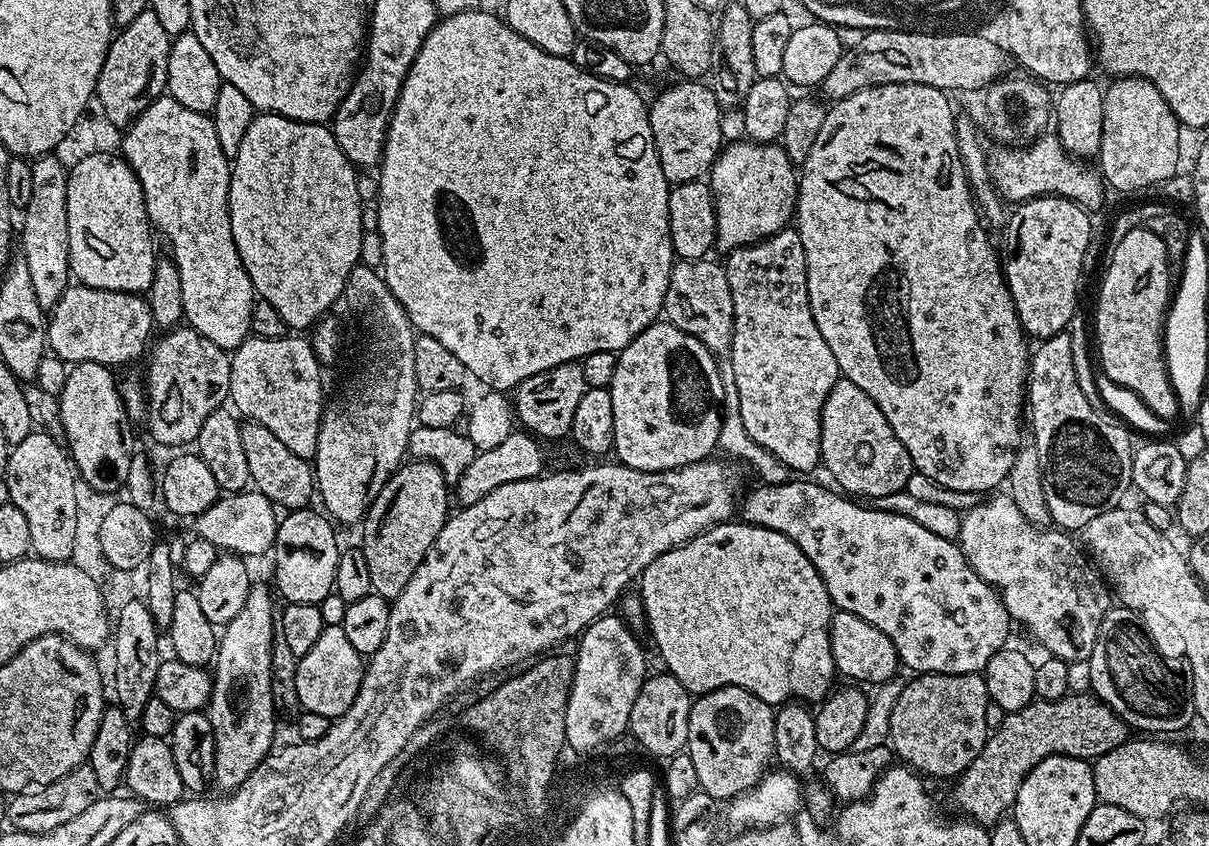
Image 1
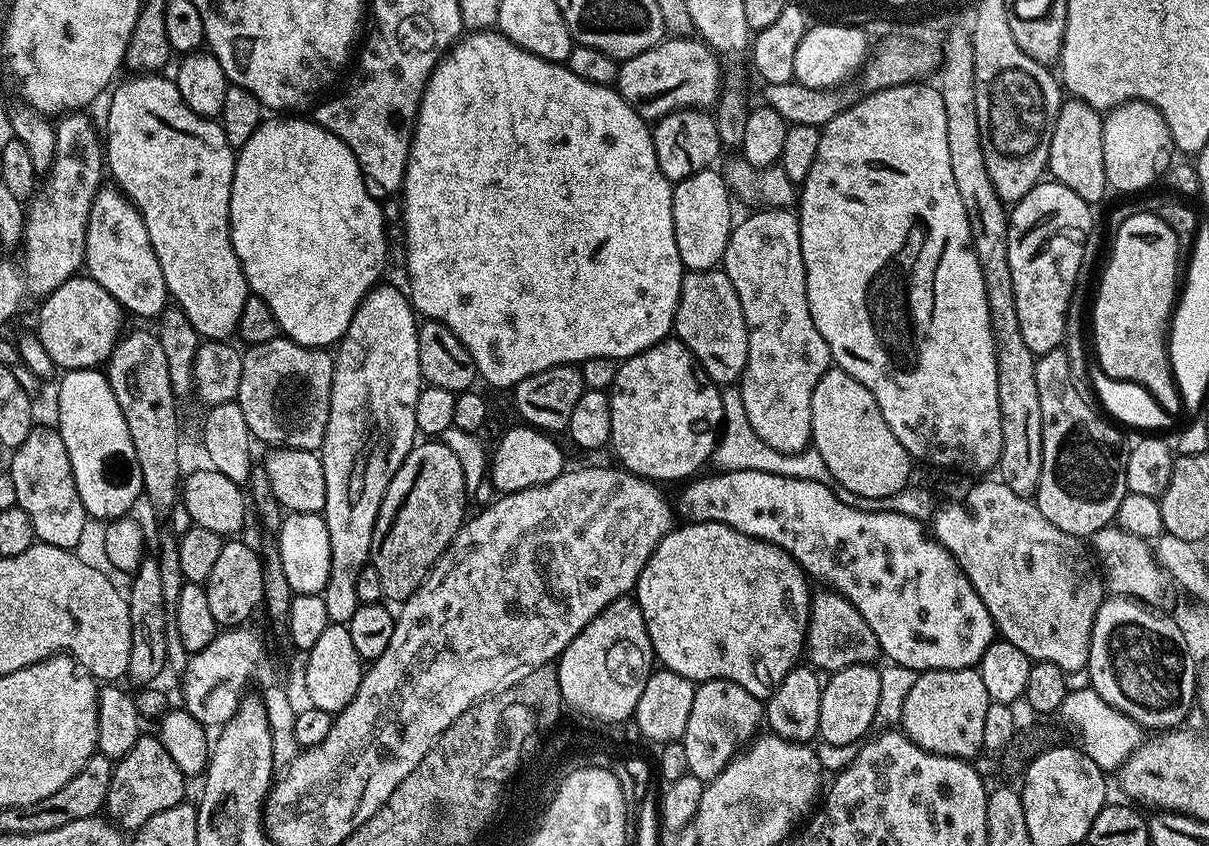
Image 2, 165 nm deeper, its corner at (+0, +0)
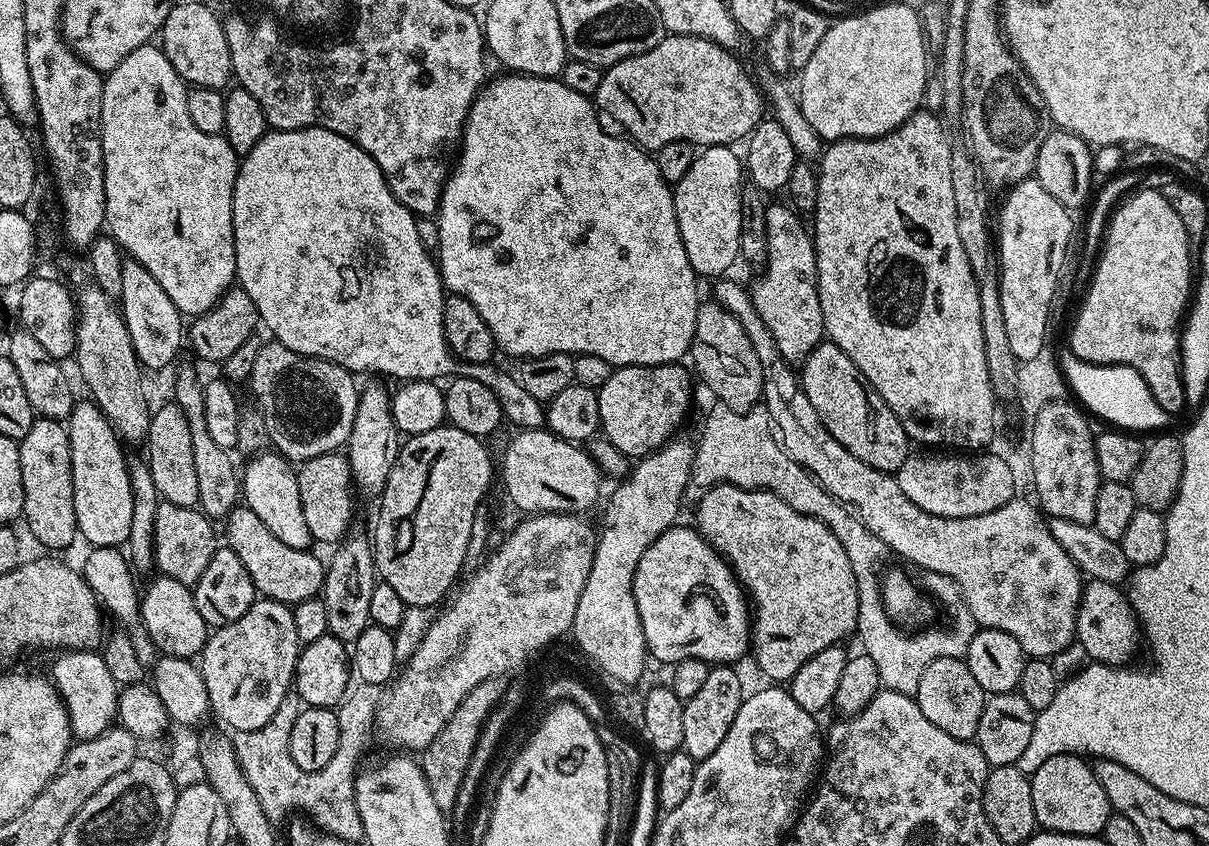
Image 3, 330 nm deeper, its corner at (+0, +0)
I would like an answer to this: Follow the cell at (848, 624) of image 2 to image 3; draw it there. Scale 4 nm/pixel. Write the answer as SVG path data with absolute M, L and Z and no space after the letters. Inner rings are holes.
M722 483L707 489L701 496L704 497L700 500L700 513L697 514L697 522L695 521L695 523L698 525L700 535L707 538L708 542L727 558L737 577L742 581L743 587L747 589L754 601L754 652L756 648L756 660L760 663L761 670L772 679L769 681L791 681L793 674L814 654L827 648L837 647L841 642L844 642L840 640L846 639L848 635L851 637L855 633L856 623L860 620L858 586L854 578L854 570L850 566L850 558L846 554L846 550L842 550L838 538L828 525L817 520L815 516L806 516L803 512L795 512L785 500L778 498L773 492L749 490L740 488L737 484Z

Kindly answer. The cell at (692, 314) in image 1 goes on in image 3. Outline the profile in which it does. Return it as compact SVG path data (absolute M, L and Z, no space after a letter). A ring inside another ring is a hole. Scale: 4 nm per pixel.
M701 303L696 312L690 349L691 367L699 383L701 380L716 395L719 403L738 412L747 412L755 405L752 404L755 400L757 403L761 399L764 391L766 381L762 366L758 362L758 354L754 354L754 346L746 330L742 330L742 322L738 322L738 318L721 303L711 303Z

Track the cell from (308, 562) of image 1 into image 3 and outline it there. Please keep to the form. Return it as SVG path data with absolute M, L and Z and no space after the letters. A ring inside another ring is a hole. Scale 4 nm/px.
M283 459L256 460L242 474L242 500L247 508L254 510L258 518L286 546L294 550L308 550L314 541L310 528L306 526L306 517L302 514L302 498L298 498L298 482L296 473Z

